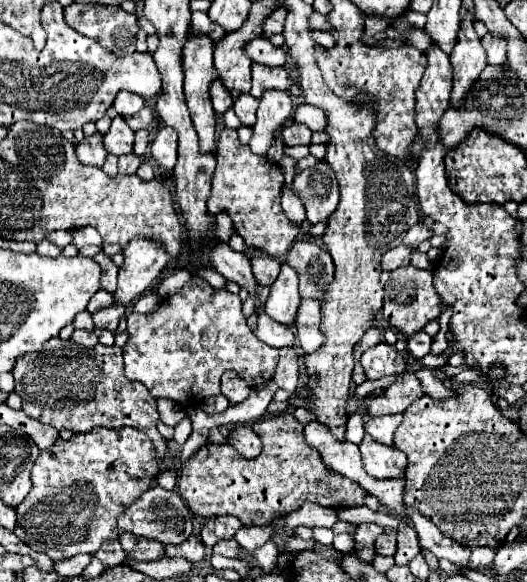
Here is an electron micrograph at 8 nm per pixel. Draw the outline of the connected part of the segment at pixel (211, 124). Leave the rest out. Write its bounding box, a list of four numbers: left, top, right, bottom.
[181,31,217,153]

